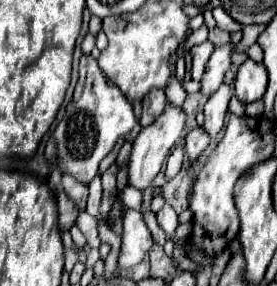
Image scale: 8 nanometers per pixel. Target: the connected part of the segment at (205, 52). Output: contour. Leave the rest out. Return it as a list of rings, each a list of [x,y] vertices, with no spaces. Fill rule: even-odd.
[[[205,41],[205,43],[199,43],[191,49],[191,59],[193,59],[193,79],[195,81],[201,81],[203,79],[203,73],[205,73],[205,65],[213,53],[213,43],[211,41]]]

